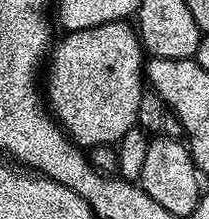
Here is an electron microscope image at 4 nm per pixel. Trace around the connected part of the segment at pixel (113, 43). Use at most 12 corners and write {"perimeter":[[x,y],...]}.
{"perimeter":[[132,23],[65,32],[43,76],[74,145],[135,127],[147,56]]}

